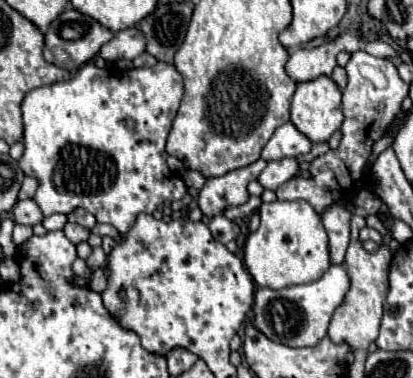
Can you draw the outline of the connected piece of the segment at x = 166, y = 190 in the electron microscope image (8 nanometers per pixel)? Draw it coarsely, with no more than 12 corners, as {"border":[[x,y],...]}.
{"border":[[80,66],[22,102],[44,216],[124,236],[182,200],[174,66]]}

